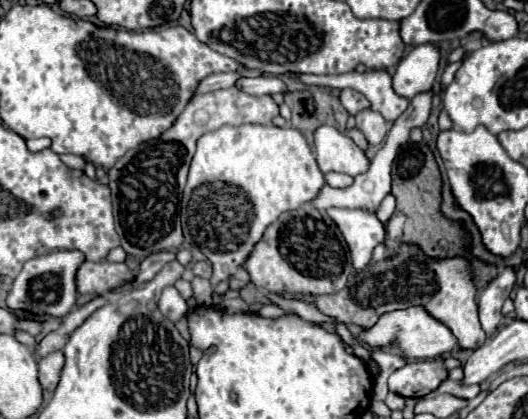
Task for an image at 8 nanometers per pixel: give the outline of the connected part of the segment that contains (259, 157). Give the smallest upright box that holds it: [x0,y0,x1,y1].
[180,124,326,282]

